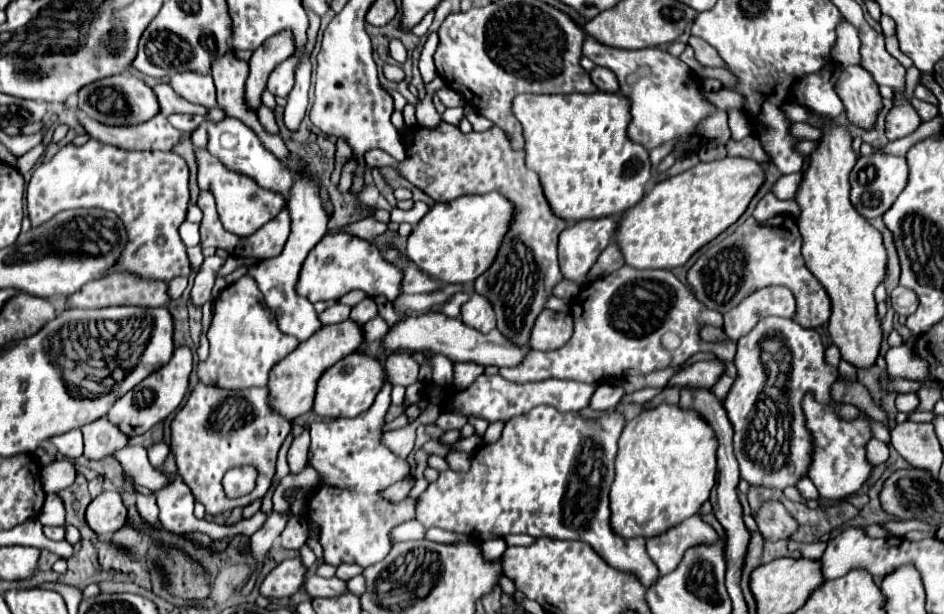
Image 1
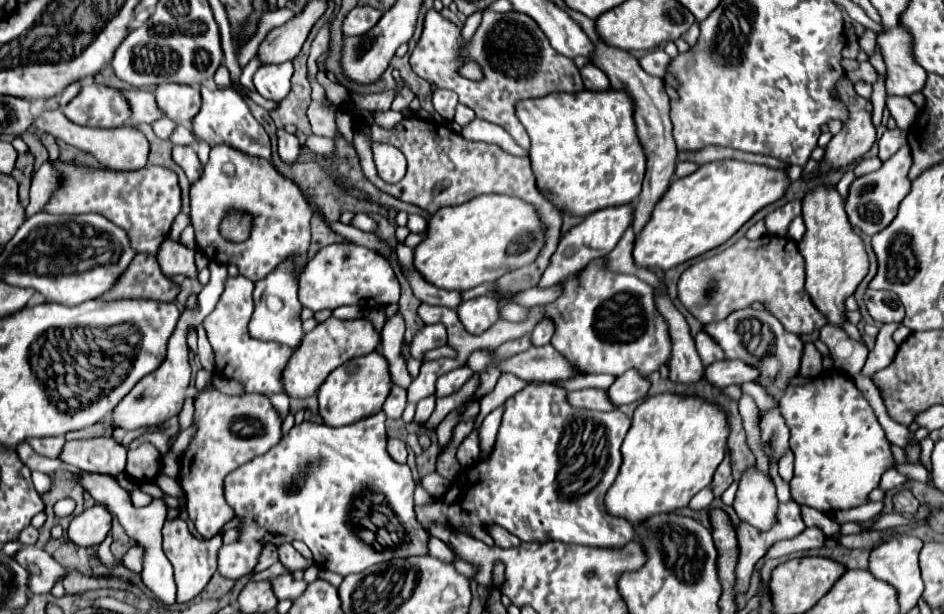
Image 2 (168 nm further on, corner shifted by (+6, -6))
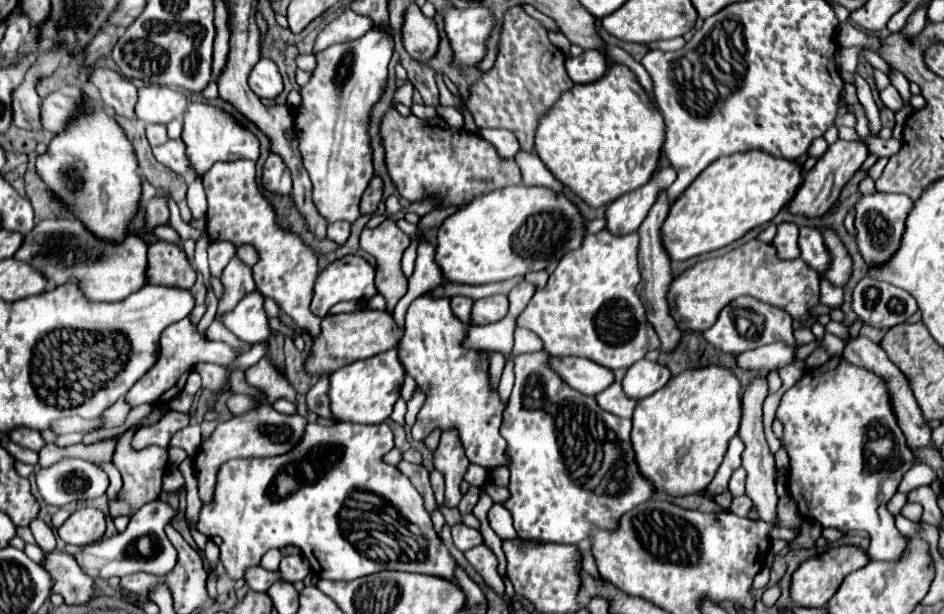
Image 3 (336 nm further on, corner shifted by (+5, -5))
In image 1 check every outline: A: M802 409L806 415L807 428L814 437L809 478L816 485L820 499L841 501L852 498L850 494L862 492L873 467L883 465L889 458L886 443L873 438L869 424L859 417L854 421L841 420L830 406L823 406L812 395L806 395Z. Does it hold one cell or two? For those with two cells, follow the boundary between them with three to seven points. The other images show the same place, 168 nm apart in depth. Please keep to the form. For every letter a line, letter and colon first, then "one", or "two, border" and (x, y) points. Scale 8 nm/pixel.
A: two, border (872, 438), (865, 444), (864, 450), (865, 459), (873, 466)

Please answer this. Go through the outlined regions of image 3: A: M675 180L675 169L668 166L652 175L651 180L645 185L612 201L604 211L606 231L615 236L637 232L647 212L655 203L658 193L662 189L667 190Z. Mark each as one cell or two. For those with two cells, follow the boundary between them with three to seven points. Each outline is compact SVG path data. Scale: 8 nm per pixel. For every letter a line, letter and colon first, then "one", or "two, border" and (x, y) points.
A: one

